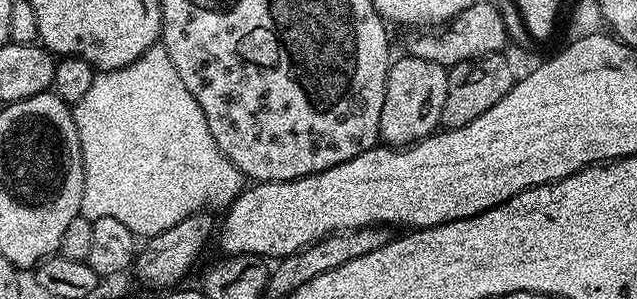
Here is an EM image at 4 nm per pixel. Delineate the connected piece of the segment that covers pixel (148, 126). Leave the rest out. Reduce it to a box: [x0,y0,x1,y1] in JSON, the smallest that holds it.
[71,45,247,237]

